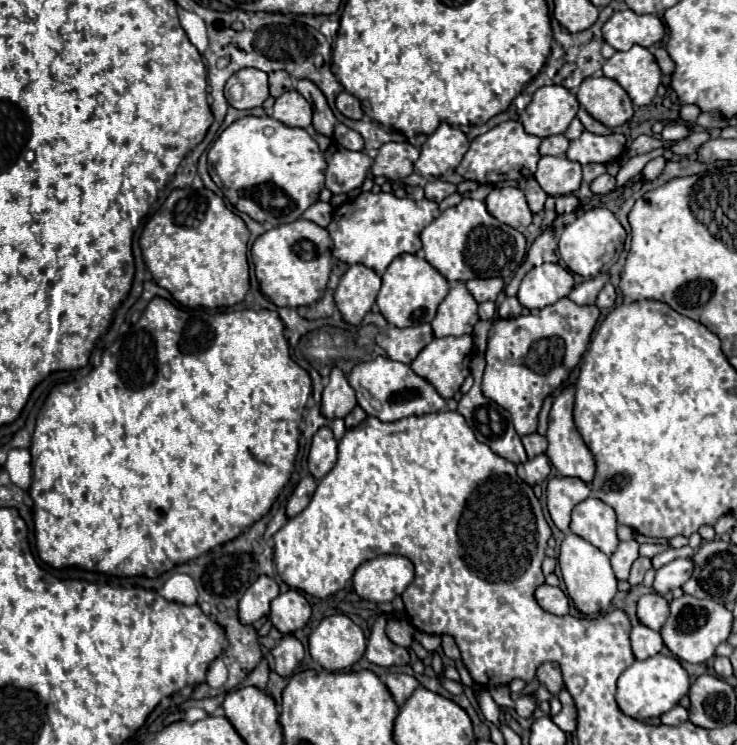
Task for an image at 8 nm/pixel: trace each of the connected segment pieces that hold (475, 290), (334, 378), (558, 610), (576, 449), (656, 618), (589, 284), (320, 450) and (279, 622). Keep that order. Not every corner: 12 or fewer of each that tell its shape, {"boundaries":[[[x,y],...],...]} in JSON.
{"boundaries":[[[474,278],[466,282],[476,302],[496,300],[502,278]],[[332,368],[322,392],[322,416],[344,418],[356,406],[354,388]],[[542,584],[536,600],[546,612],[566,616],[568,596],[560,588]],[[574,390],[556,394],[546,456],[558,474],[590,484],[594,462],[574,426]],[[660,594],[638,600],[638,618],[660,630],[670,616],[668,600]],[[608,274],[574,286],[568,298],[578,306],[594,304]],[[330,426],[314,434],[308,470],[324,478],[338,458]],[[298,590],[270,602],[270,620],[282,634],[306,626],[310,604]]]}

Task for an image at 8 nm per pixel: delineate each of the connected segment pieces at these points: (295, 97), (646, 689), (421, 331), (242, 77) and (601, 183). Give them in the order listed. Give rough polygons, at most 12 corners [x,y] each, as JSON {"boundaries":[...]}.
{"boundaries":[[[296,90],[276,98],[272,116],[290,128],[312,124],[312,106]],[[656,654],[620,674],[616,702],[650,720],[690,688],[680,660]],[[430,324],[390,326],[376,336],[392,360],[410,364],[434,332]],[[238,70],[230,80],[228,104],[238,110],[262,106],[268,74]],[[610,174],[592,180],[592,194],[608,194],[616,180]]]}

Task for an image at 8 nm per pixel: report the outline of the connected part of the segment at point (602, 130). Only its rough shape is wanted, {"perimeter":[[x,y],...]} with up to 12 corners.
{"perimeter":[[586,110],[578,120],[592,134],[610,134],[610,128],[594,120]]}

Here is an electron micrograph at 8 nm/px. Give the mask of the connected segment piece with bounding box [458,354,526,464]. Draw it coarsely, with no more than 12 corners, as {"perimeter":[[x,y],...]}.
{"perimeter":[[484,354],[472,358],[470,392],[458,402],[480,442],[526,462],[510,414],[480,390]]}

